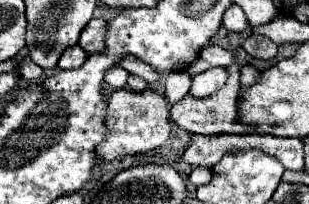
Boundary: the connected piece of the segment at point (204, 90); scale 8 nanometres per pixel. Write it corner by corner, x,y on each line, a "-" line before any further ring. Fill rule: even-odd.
213,67
213,69
207,69
193,77
193,85
191,85
189,93
197,99
203,99
203,97
209,97
213,91
221,89
225,85
225,81
227,81
227,69

